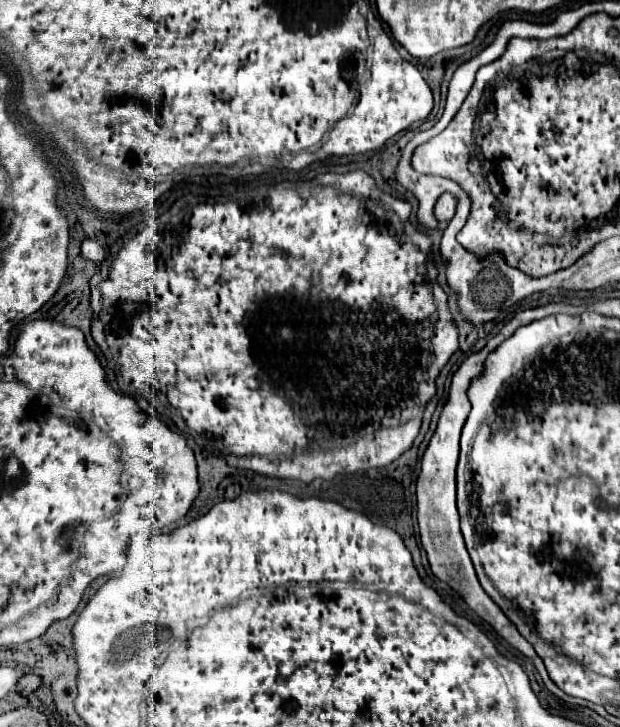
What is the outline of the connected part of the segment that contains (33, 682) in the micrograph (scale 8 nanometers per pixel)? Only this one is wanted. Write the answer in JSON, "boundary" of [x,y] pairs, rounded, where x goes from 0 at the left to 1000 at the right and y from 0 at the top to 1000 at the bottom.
{"boundary":[[[35,928],[32,937],[29,937],[29,953],[35,959],[45,959],[45,956],[52,956],[65,945],[65,939],[68,937],[65,937],[61,928]]]}

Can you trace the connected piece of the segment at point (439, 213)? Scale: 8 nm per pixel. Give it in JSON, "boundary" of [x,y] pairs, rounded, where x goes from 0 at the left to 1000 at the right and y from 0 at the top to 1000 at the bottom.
{"boundary":[[[726,265],[710,268],[703,282],[700,282],[700,298],[710,307],[723,307],[732,298],[732,290],[735,290],[735,271],[726,268]]]}

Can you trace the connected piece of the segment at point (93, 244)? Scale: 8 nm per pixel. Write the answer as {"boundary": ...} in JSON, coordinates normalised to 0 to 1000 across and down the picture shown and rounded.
{"boundary":[[[135,329],[135,334],[132,334],[132,351],[135,351],[139,356],[145,356],[148,362],[158,365],[158,362],[168,356],[168,343],[165,343],[165,337],[161,337],[158,331]]]}

